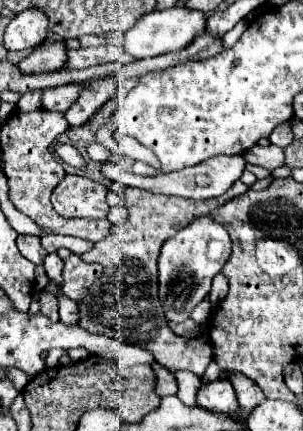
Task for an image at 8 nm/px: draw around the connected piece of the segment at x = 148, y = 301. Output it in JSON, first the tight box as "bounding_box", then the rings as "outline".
{"bounding_box":[79,188,213,376],"outline":[[[127,188],[125,206],[129,210],[129,218],[123,224],[113,226],[109,238],[97,242],[91,252],[81,254],[83,262],[101,264],[105,274],[93,284],[89,298],[79,304],[79,326],[91,334],[105,334],[125,344],[137,344],[151,352],[155,362],[167,370],[189,370],[203,376],[205,368],[213,360],[213,348],[201,336],[187,340],[169,328],[157,298],[157,256],[165,238],[171,238],[179,226],[189,222],[189,218],[203,214],[207,210],[207,202]]]}

